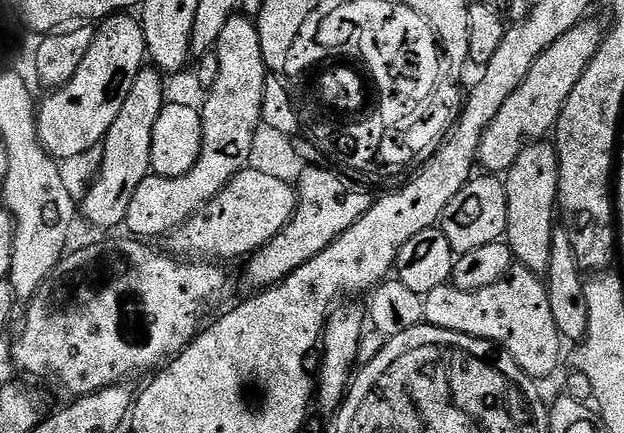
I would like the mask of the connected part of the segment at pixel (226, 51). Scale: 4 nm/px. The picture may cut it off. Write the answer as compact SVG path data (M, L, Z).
M234 16L227 20L227 24L223 24L223 32L219 32L219 40L217 41L215 47L215 53L217 59L219 60L219 76L215 76L215 84L208 87L207 94L209 94L209 99L206 100L205 106L200 107L201 111L201 123L203 124L203 144L201 145L201 155L199 160L195 164L195 168L191 168L191 172L187 172L183 176L178 178L164 178L158 174L153 174L152 176L145 178L143 184L139 184L139 188L135 188L135 196L131 196L131 205L127 208L127 216L125 217L123 226L130 235L136 236L141 240L153 240L149 238L157 238L162 234L162 236L168 236L181 226L188 218L193 215L199 208L203 208L207 203L215 197L219 191L221 191L224 186L233 179L239 171L246 169L249 166L249 157L252 152L253 138L256 136L259 127L262 125L261 121L261 109L263 108L263 84L265 83L266 68L265 61L263 60L263 52L259 48L259 32L257 31L256 21L249 16Z

